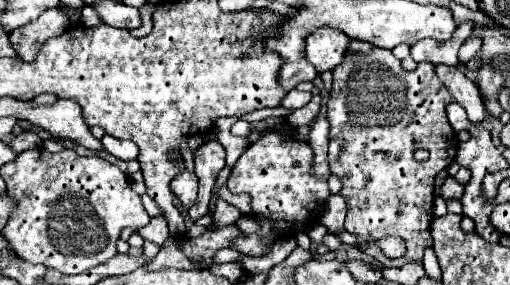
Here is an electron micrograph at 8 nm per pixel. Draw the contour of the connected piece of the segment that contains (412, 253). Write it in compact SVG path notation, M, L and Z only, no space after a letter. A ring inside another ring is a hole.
M349 40L343 62L333 68L333 88L327 102L327 120L331 124L329 166L343 182L341 194L347 198L349 206L345 230L361 238L371 238L365 246L361 246L361 250L379 260L383 266L405 266L407 262L421 260L425 246L431 246L429 226L433 220L433 180L439 170L447 168L455 160L459 146L445 116L445 104L451 100L451 92L441 84L441 80L437 80L431 64L421 64L415 72L407 72L391 50L381 50L363 40ZM419 148L429 152L427 162L417 162L413 158L413 152ZM385 236L403 238L407 244L405 256L383 256L383 250L375 244L375 240Z

